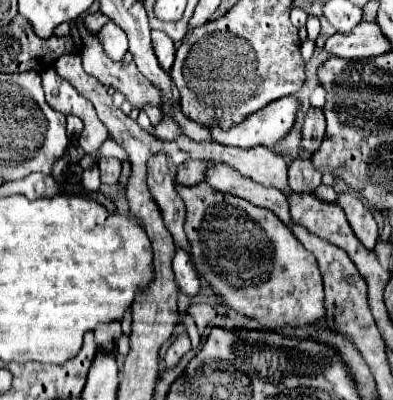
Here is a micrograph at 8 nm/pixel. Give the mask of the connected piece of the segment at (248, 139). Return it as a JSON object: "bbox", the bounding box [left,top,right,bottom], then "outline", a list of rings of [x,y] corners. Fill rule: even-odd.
{"bbox":[212,95,300,149],"outline":[[[294,95],[280,97],[272,101],[268,107],[252,113],[240,125],[234,125],[228,131],[212,127],[212,137],[218,143],[250,149],[256,145],[276,145],[280,143],[296,123],[296,115],[300,111],[300,101]]]}

